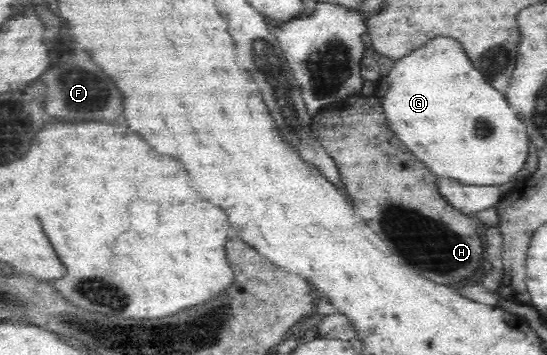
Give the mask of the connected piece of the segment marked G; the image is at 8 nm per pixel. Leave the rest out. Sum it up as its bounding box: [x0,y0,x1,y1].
[375,37,528,186]

